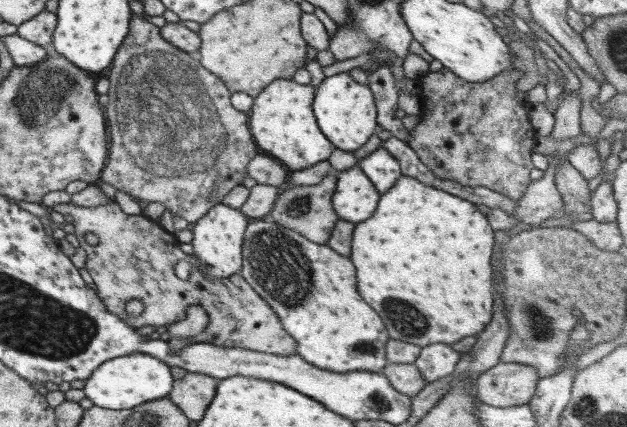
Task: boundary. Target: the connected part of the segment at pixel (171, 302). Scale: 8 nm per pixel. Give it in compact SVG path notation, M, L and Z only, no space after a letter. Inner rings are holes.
M115 201L108 202L91 208L72 205L70 202L54 204L51 211L61 213L70 222L75 231L78 245L84 250L83 270L87 271L96 286L97 296L104 304L108 313L119 317L126 325L132 328L144 325L165 326L173 321L178 321L185 316L185 307L189 305L199 305L208 316L208 325L205 330L192 337L171 337L168 339L171 347L180 347L191 342L206 342L210 345L220 345L222 347L241 347L242 349L252 349L258 353L274 354L276 356L290 356L295 351L295 339L285 332L275 311L263 301L248 285L248 282L239 272L225 278L204 278L199 270L199 261L192 254L184 254L179 247L179 242L174 235L166 232L159 226L157 221L144 218L141 214L127 215L120 210L120 206ZM85 233L94 233L98 238L95 245L89 245L84 240ZM187 260L193 266L194 275L187 279L179 279L174 274L174 265L178 261ZM128 299L139 299L145 305L145 310L140 317L126 317L124 315L124 305Z

